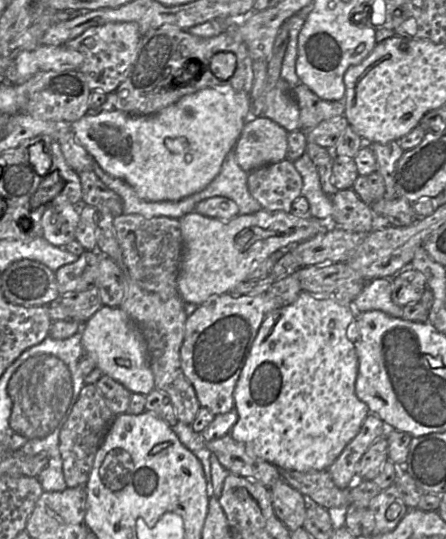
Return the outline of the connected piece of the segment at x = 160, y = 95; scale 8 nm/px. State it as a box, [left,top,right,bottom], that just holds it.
[114,24,253,115]

